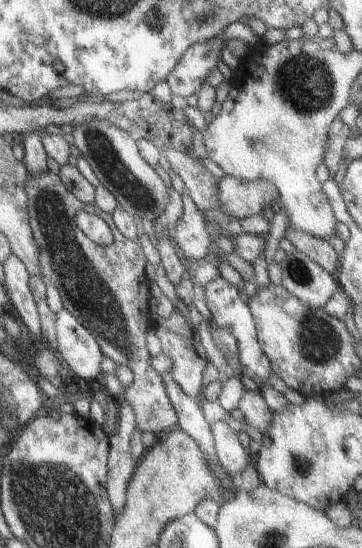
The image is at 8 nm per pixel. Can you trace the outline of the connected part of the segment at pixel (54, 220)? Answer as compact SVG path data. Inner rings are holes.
M47 171L47 172L40 172L40 174L36 174L36 176L26 176L26 180L24 180L24 188L22 188L22 190L24 190L24 194L26 194L26 214L28 214L28 226L30 226L30 230L32 230L32 238L34 238L34 242L36 242L36 248L38 248L38 270L40 270L40 276L44 276L44 278L46 278L46 280L48 280L48 282L49 282L49 283L52 283L52 285L53 285L53 286L54 286L54 287L55 287L55 288L56 288L56 289L57 289L57 290L58 290L58 293L59 293L59 294L60 294L60 299L61 299L61 300L62 300L62 308L64 308L64 310L66 310L66 311L68 311L68 312L69 312L69 314L70 314L70 315L71 315L71 316L74 316L74 318L76 318L76 319L77 319L77 320L78 320L78 321L79 321L79 322L80 322L80 323L81 323L81 324L82 324L82 326L84 326L84 328L86 328L86 330L88 330L88 332L90 332L90 334L92 334L92 336L94 336L94 340L96 340L96 344L98 344L98 347L99 347L99 348L100 348L100 352L102 352L102 355L103 355L103 356L105 356L105 357L108 357L108 358L109 358L109 359L110 359L110 360L111 360L111 361L112 361L112 362L114 362L114 363L116 363L116 364L119 364L119 365L128 365L128 368L129 368L129 370L130 370L130 371L131 371L131 374L132 374L132 375L133 375L133 378L132 378L132 381L131 381L131 382L130 382L130 383L129 383L129 384L128 384L128 385L126 385L126 386L125 386L125 388L124 388L124 390L125 390L125 391L124 391L124 392L123 392L123 393L122 393L122 395L121 395L121 396L120 396L120 399L119 399L119 400L118 400L118 401L124 401L124 402L126 402L126 404L128 404L128 406L130 406L130 408L132 408L132 412L134 412L134 418L135 418L135 426L136 426L136 428L138 428L138 430L140 430L140 431L141 431L141 432L151 432L151 433L152 433L152 434L153 434L153 435L154 435L154 436L156 436L156 437L157 437L157 436L159 436L159 435L161 435L161 434L164 434L164 433L165 433L165 432L166 432L166 431L167 431L167 430L168 430L168 429L169 429L169 428L171 428L171 427L172 427L172 426L174 426L174 425L176 425L176 424L177 424L177 417L176 417L176 414L175 414L175 411L174 411L174 410L173 410L173 409L172 409L172 406L171 406L171 405L170 405L170 402L169 402L169 401L168 401L168 398L167 398L167 397L166 397L166 392L165 392L165 389L164 389L164 386L163 386L163 383L162 383L162 380L161 380L161 376L160 376L160 375L158 375L158 374L156 374L156 372L154 372L154 370L152 370L152 368L148 368L148 358L149 358L149 354L148 354L148 353L147 353L147 352L146 352L146 350L145 350L145 349L144 349L144 346L145 346L145 344L144 344L144 342L145 342L145 337L146 337L146 336L147 336L147 332L148 332L148 331L149 331L149 330L151 330L151 317L149 317L149 315L148 315L148 311L147 311L147 307L148 307L148 299L149 299L149 298L150 298L150 295L149 295L149 282L148 282L148 281L147 281L147 279L146 279L146 278L145 278L145 273L144 273L144 267L145 267L145 265L146 265L146 264L147 264L147 262L146 262L146 260L145 260L145 257L144 257L144 256L143 256L143 252L142 252L142 250L141 250L141 247L140 247L140 245L139 245L139 243L138 243L138 241L137 241L137 240L127 240L127 239L126 239L126 238L124 238L124 236L121 236L121 235L120 235L120 234L119 234L119 233L118 233L118 232L117 232L117 230L116 230L116 229L115 229L115 228L113 228L113 225L112 225L112 220L111 220L111 219L110 219L110 214L105 214L105 213L104 213L104 212L101 212L101 211L100 211L100 210L98 210L98 208L96 208L96 206L94 206L94 204L93 204L93 203L87 203L87 204L84 204L84 202L80 202L80 200L77 200L77 199L76 199L76 198L75 198L75 197L74 197L74 196L72 196L72 194L70 194L70 192L68 192L68 190L65 190L65 188L64 188L64 186L62 186L62 182L60 182L60 178L58 178L58 176L57 176L57 175L56 175L56 174L53 174L53 173L52 173L52 172L49 172L49 171ZM63 208L82 208L82 209L83 209L83 211L85 211L85 212L88 212L88 213L93 213L93 214L94 214L94 215L95 215L95 216L98 216L98 218L100 218L100 219L101 219L101 220L102 220L102 221L103 221L103 222L106 222L106 224L108 224L108 226L109 226L109 227L111 227L111 228L113 228L113 229L112 229L112 235L113 235L113 240L112 240L112 242L110 242L110 244L108 244L108 245L98 245L98 244L95 244L95 243L94 243L94 242L91 242L91 241L90 241L90 240L89 240L89 239L88 239L88 238L86 238L86 236L84 236L84 234L82 234L82 232L80 232L80 230L78 230L78 228L77 228L77 227L76 227L76 226L75 226L75 225L74 225L74 222L73 222L73 220L72 220L72 218L68 218L68 216L66 216L66 215L65 215L65 212L64 212L64 210L63 210Z

